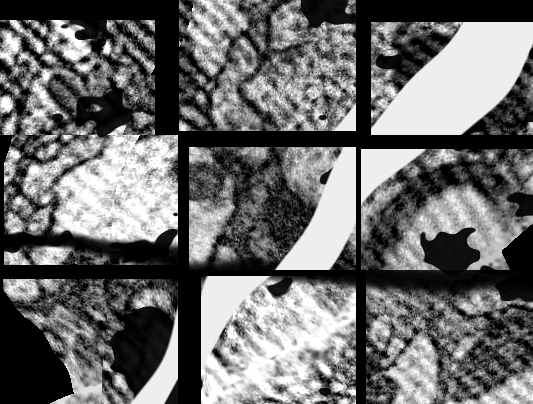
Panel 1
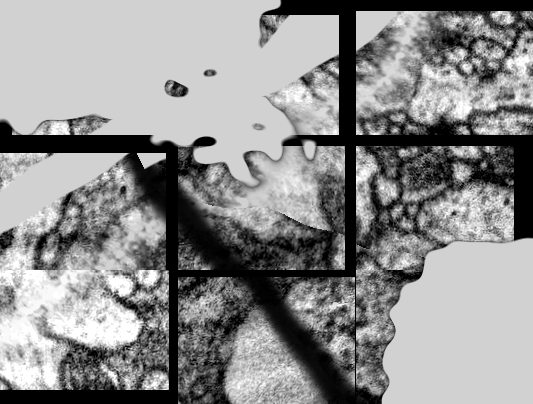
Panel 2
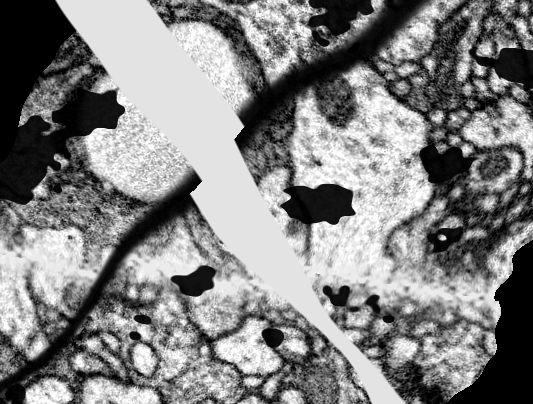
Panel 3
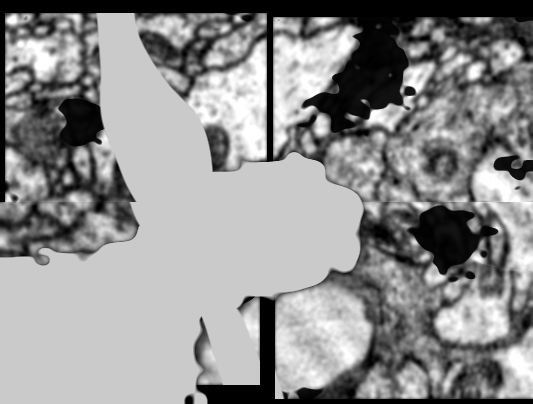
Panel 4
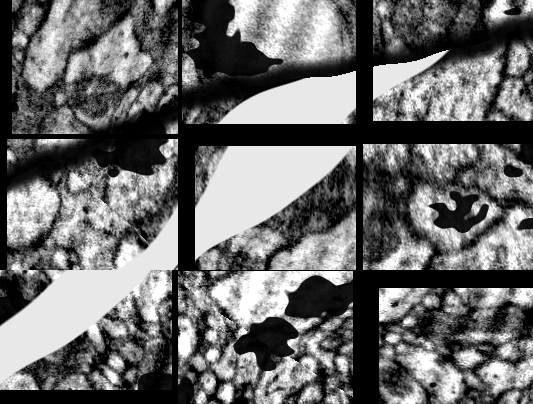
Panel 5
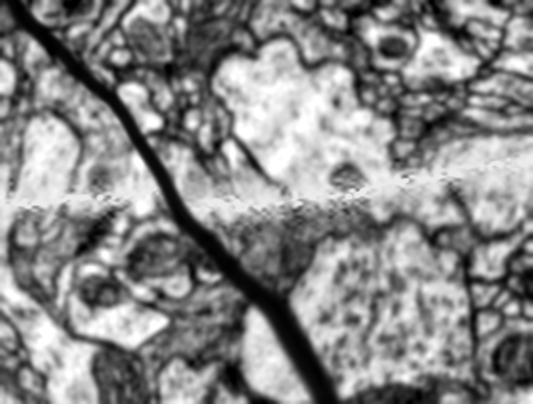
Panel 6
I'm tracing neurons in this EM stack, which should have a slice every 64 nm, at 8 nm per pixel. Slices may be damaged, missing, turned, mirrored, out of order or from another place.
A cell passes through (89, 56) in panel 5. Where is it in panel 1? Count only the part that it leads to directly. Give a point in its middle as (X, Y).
(415, 379)

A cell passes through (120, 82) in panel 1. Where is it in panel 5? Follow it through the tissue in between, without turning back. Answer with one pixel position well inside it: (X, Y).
(419, 340)

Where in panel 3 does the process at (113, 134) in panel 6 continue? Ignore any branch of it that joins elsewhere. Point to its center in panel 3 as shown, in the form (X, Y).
(185, 374)

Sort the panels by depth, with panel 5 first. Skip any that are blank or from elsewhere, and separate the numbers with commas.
5, 3, 6, 2, 4, 1

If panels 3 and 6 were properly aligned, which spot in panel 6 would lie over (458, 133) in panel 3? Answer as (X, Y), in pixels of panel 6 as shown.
(400, 92)

